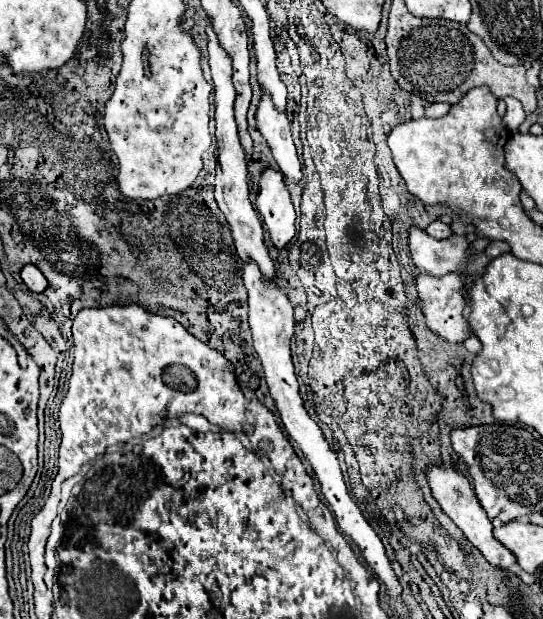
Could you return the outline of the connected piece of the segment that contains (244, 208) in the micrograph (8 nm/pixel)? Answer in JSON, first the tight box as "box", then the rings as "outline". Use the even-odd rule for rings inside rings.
{"box":[206,24,276,284],"outline":[[[208,24],[206,28],[208,32],[208,52],[210,52],[210,68],[212,68],[212,82],[214,82],[214,100],[216,100],[216,178],[214,178],[214,190],[216,190],[216,202],[220,206],[220,210],[224,212],[230,228],[232,228],[232,238],[238,250],[238,256],[248,262],[254,260],[260,268],[260,272],[264,274],[264,282],[272,284],[276,278],[276,268],[274,262],[270,258],[268,246],[264,244],[264,232],[262,232],[262,222],[256,214],[256,210],[252,208],[250,200],[248,200],[248,184],[246,184],[246,160],[244,160],[244,152],[238,140],[238,128],[234,122],[234,86],[232,86],[232,64],[230,58],[224,54],[224,50],[220,48],[220,44],[216,42],[216,36]]]}

